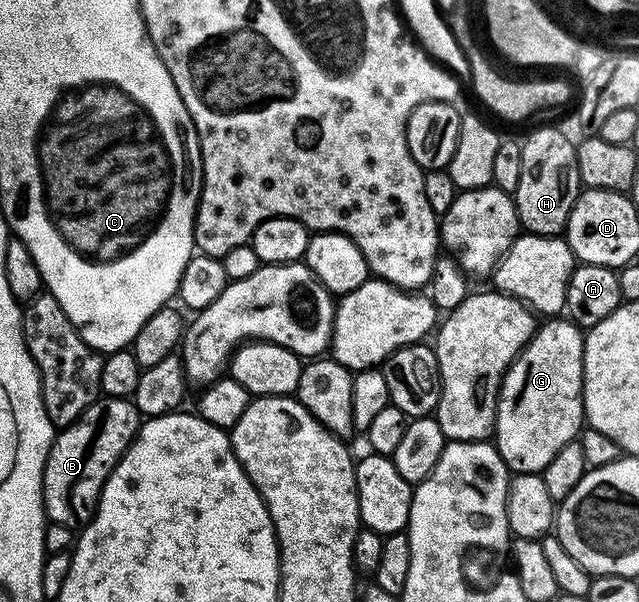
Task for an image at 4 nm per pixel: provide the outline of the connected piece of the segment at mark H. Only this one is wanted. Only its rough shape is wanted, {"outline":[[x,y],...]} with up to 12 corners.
{"outline":[[523,138],[514,200],[527,232],[563,234],[582,192],[574,141]]}

